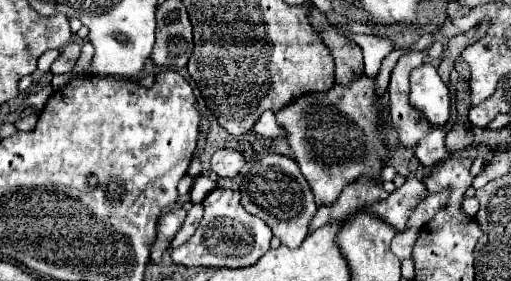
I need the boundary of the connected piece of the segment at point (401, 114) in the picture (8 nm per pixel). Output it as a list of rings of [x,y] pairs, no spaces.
[[[410,50],[400,56],[390,76],[390,122],[404,148],[414,148],[430,130],[432,124],[424,120],[418,108],[412,108],[408,100],[410,72],[424,64],[424,50]]]

